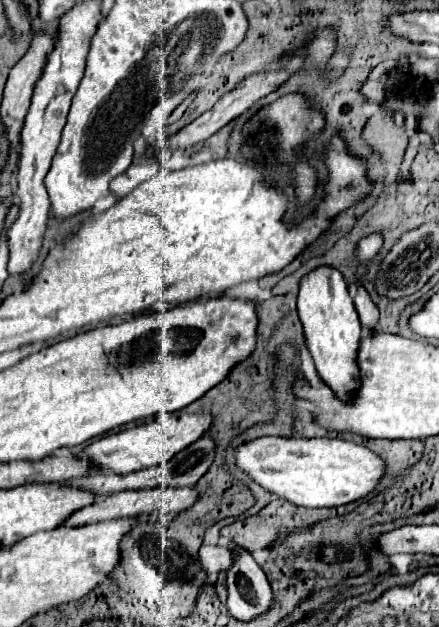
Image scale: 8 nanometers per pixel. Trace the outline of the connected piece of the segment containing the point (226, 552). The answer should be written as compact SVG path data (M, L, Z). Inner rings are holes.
M202 546L200 548L200 564L208 574L218 574L222 570L230 570L236 562L236 552L232 546Z

